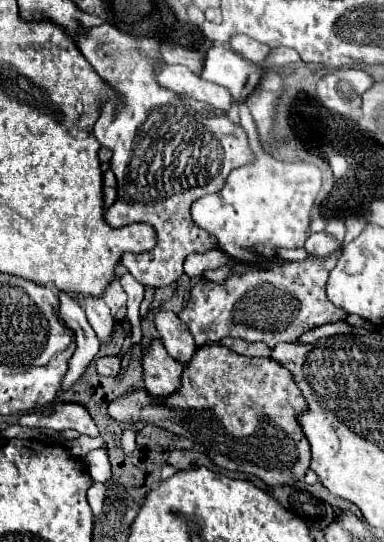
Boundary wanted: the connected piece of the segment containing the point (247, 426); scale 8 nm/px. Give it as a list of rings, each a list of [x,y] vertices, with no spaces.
[[[206,345],[198,349],[198,353],[194,353],[190,363],[184,367],[180,387],[174,393],[154,397],[146,389],[136,389],[120,395],[108,405],[108,413],[116,421],[150,423],[188,437],[194,443],[200,443],[204,453],[218,467],[256,475],[268,485],[292,485],[294,481],[304,479],[310,467],[310,445],[296,421],[296,415],[302,409],[306,409],[304,397],[280,363],[270,357],[244,357],[222,345]]]

